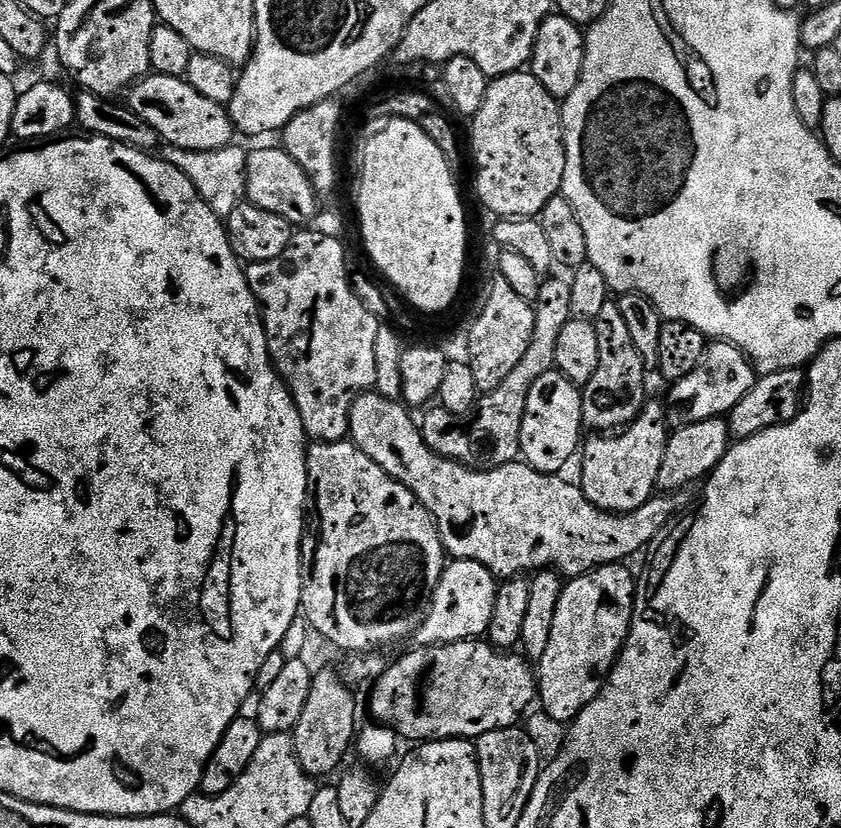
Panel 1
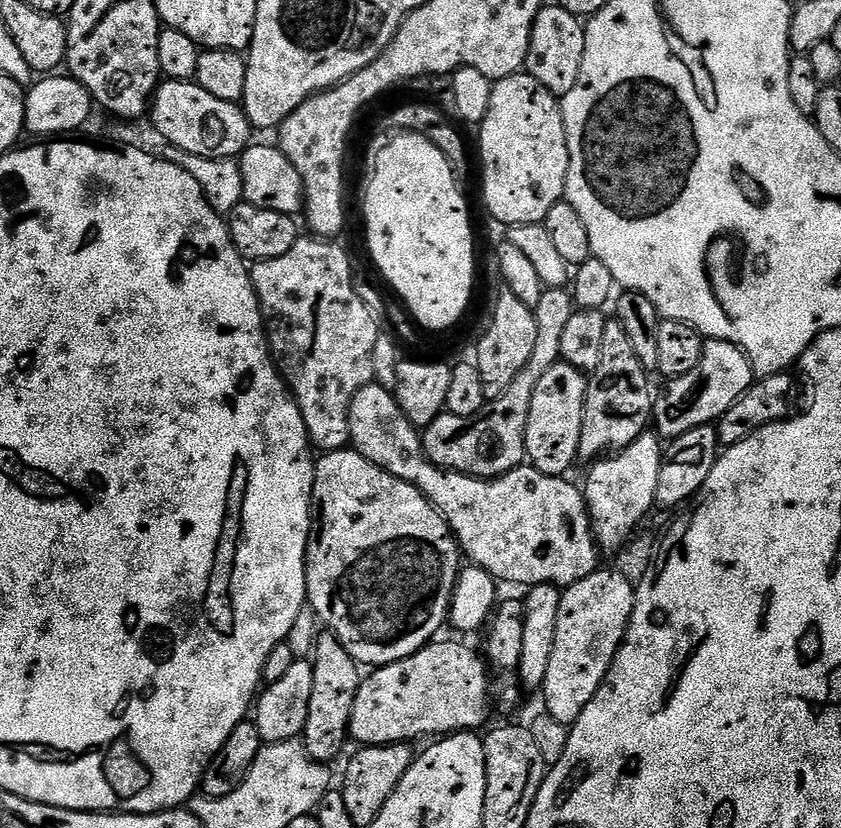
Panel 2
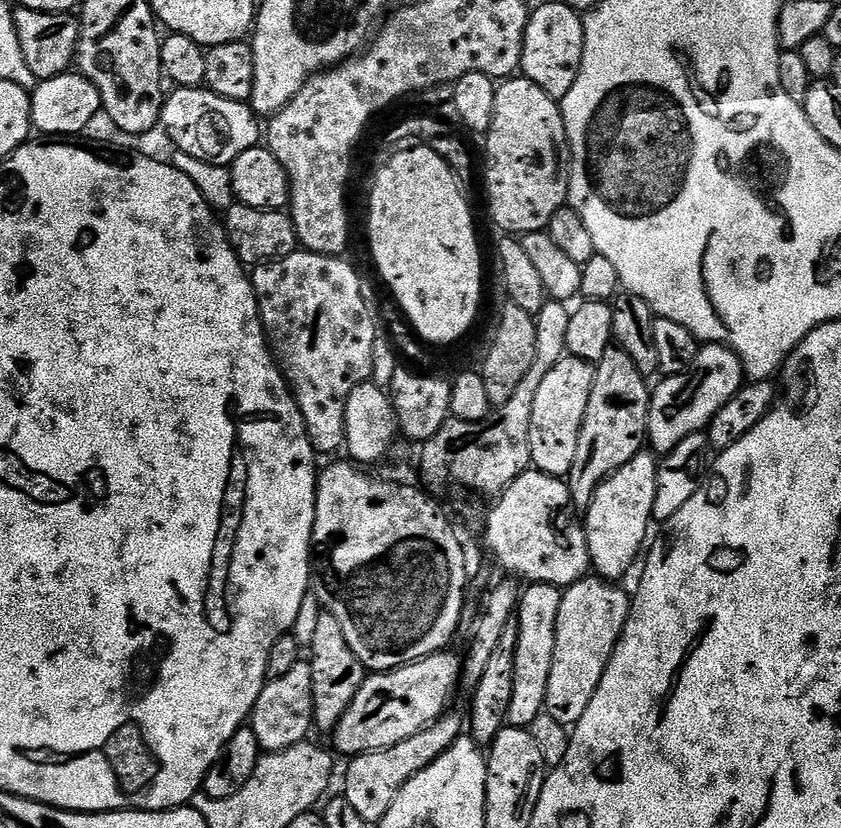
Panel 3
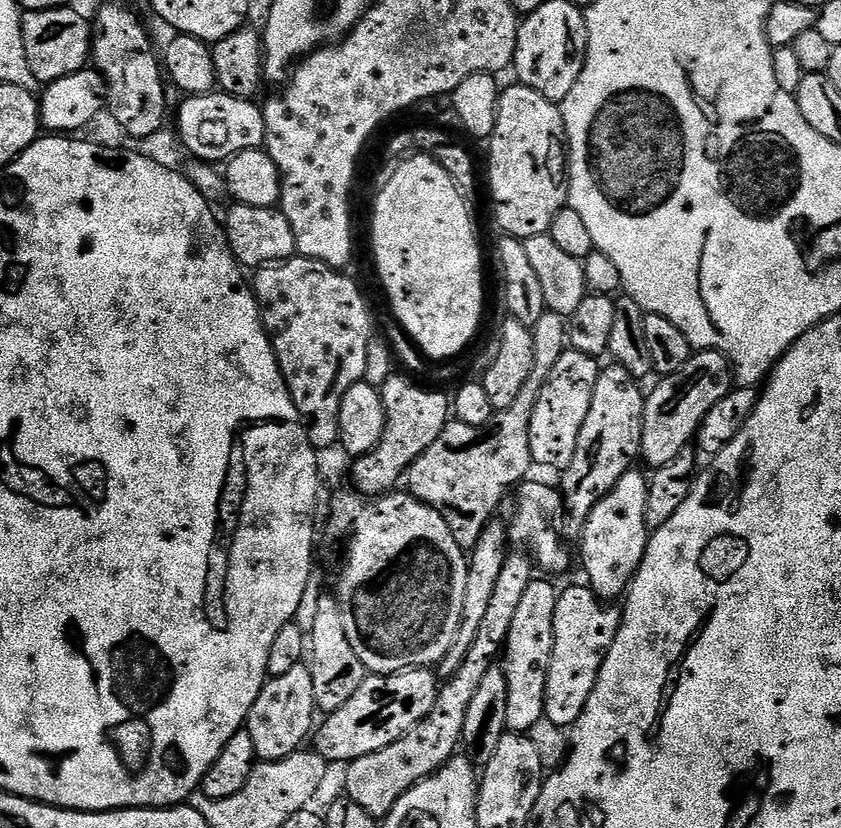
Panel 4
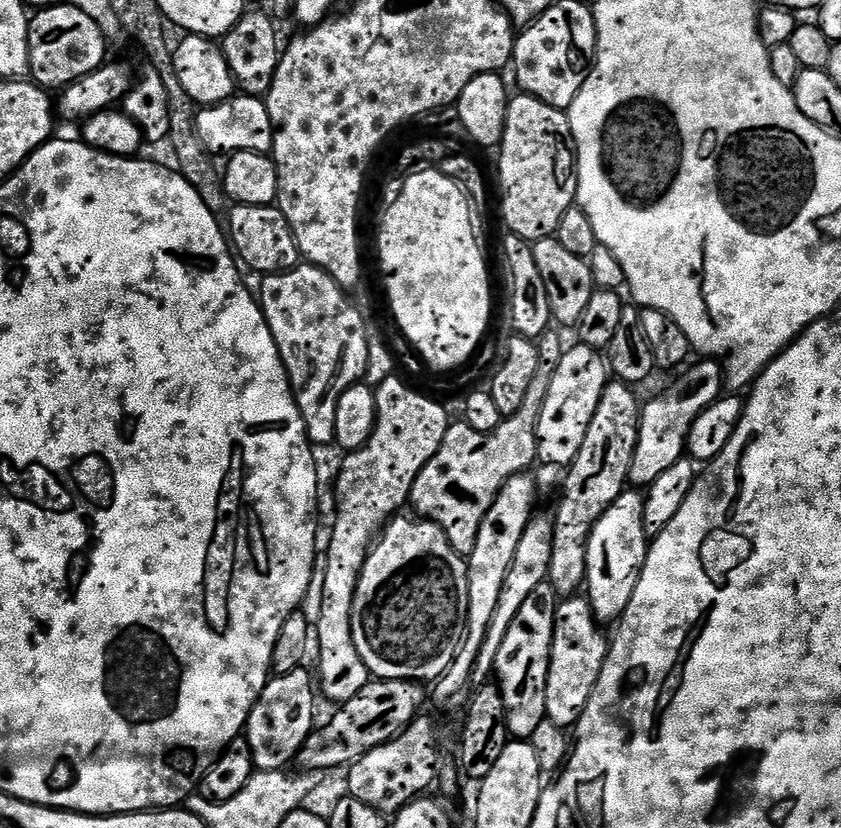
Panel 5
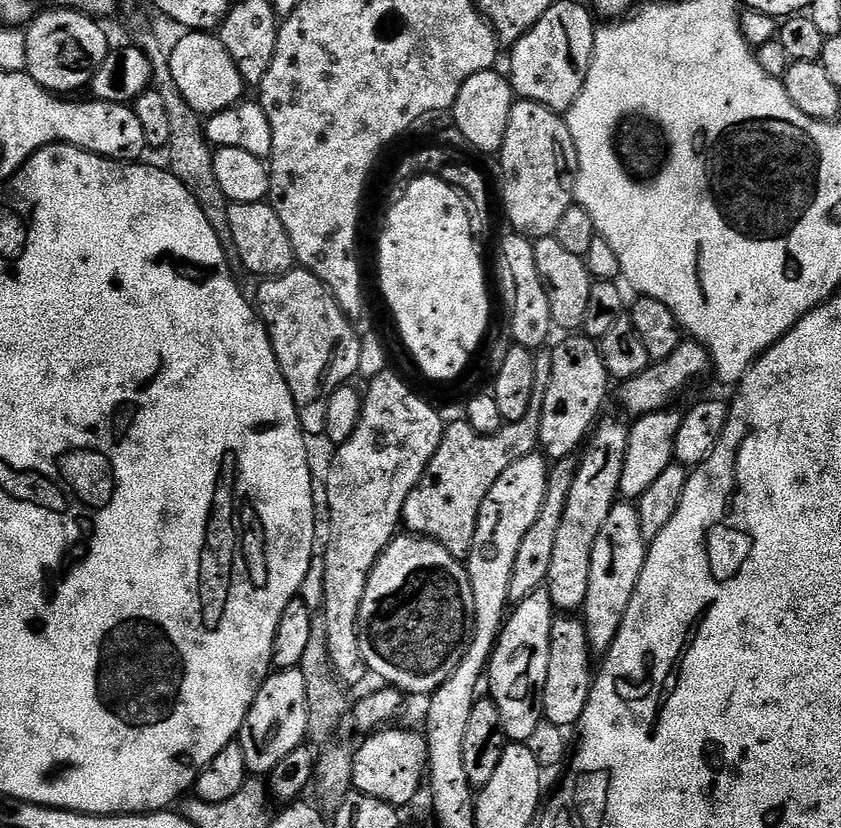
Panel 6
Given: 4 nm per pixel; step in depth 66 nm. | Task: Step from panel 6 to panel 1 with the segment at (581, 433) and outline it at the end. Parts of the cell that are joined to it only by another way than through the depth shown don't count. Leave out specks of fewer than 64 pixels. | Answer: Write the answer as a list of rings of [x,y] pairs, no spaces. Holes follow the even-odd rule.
[[[555,370],[542,374],[526,397],[526,414],[522,418],[520,454],[523,463],[539,472],[563,473],[564,467],[581,447],[580,431],[585,431],[582,414],[582,388],[566,374]]]

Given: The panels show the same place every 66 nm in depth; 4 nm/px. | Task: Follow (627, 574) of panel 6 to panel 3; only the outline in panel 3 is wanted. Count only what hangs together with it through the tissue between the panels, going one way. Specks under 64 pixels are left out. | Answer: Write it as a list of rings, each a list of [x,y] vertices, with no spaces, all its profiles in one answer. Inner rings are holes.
[[[645,450],[630,458],[626,466],[601,482],[590,506],[583,513],[582,523],[592,568],[599,579],[623,581],[622,578],[631,570],[632,563],[641,559],[645,551],[644,539],[648,536],[648,524],[650,525],[654,510],[657,467],[657,457],[651,451]]]

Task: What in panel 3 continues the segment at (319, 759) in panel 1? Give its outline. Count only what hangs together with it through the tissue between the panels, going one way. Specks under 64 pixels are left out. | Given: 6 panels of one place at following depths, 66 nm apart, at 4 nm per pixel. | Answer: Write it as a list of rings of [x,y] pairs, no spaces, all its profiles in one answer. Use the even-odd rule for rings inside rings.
[[[321,611],[318,627],[314,633],[314,642],[310,645],[310,663],[312,666],[312,722],[315,731],[331,734],[335,732],[338,722],[342,722],[342,714],[350,710],[350,702],[354,702],[354,694],[364,685],[366,669],[363,662],[350,650],[350,642],[346,642],[346,634],[342,634],[342,625],[338,618],[329,612]]]

